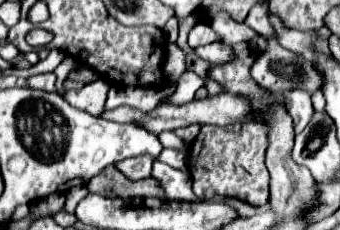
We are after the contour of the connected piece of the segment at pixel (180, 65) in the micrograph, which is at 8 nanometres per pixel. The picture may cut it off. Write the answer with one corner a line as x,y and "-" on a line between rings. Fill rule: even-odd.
168,44
168,62
164,64
164,74
170,76
170,80
178,82
178,78
184,74
186,70
186,60
184,60
184,52
176,46
176,44

